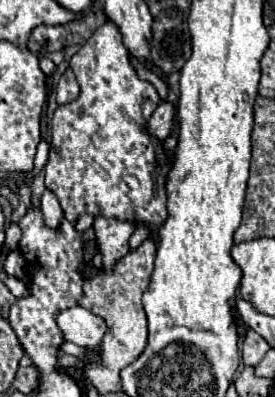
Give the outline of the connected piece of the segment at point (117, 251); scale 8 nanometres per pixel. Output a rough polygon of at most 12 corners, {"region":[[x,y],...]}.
{"region":[[96,218],[96,246],[106,268],[128,254],[130,222]]}

